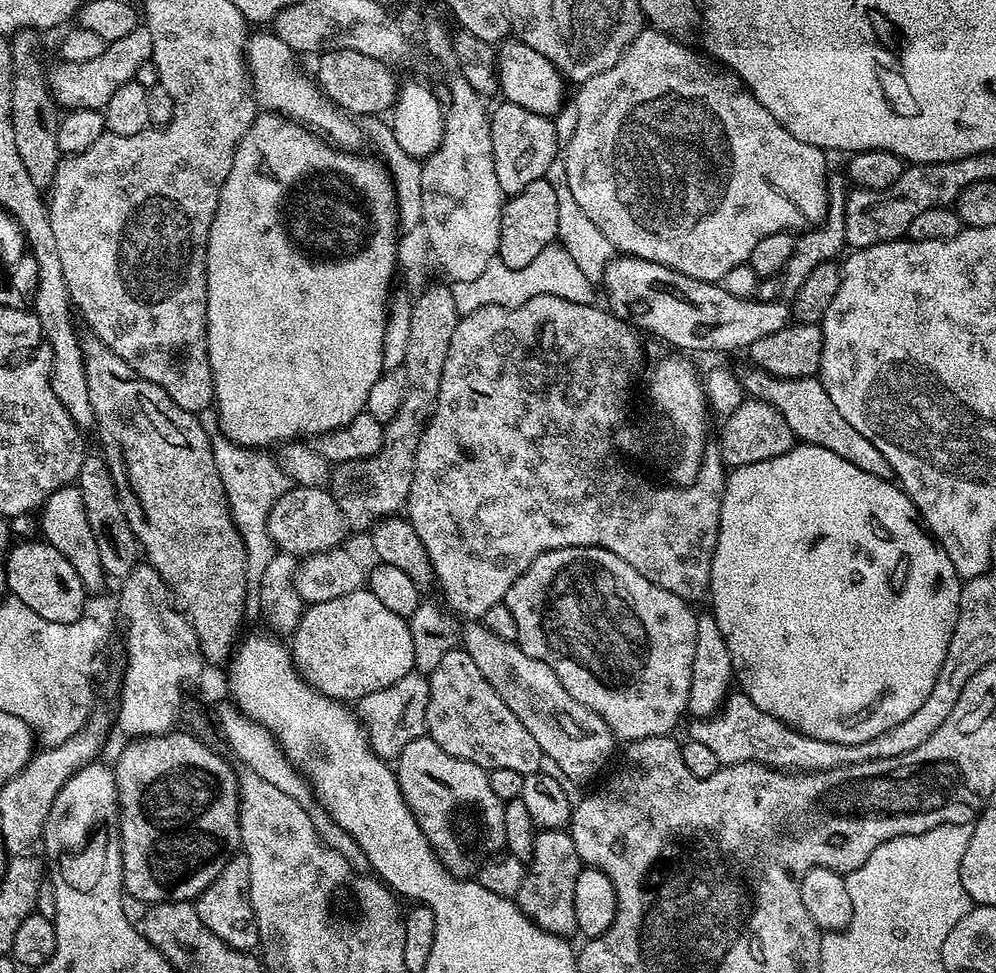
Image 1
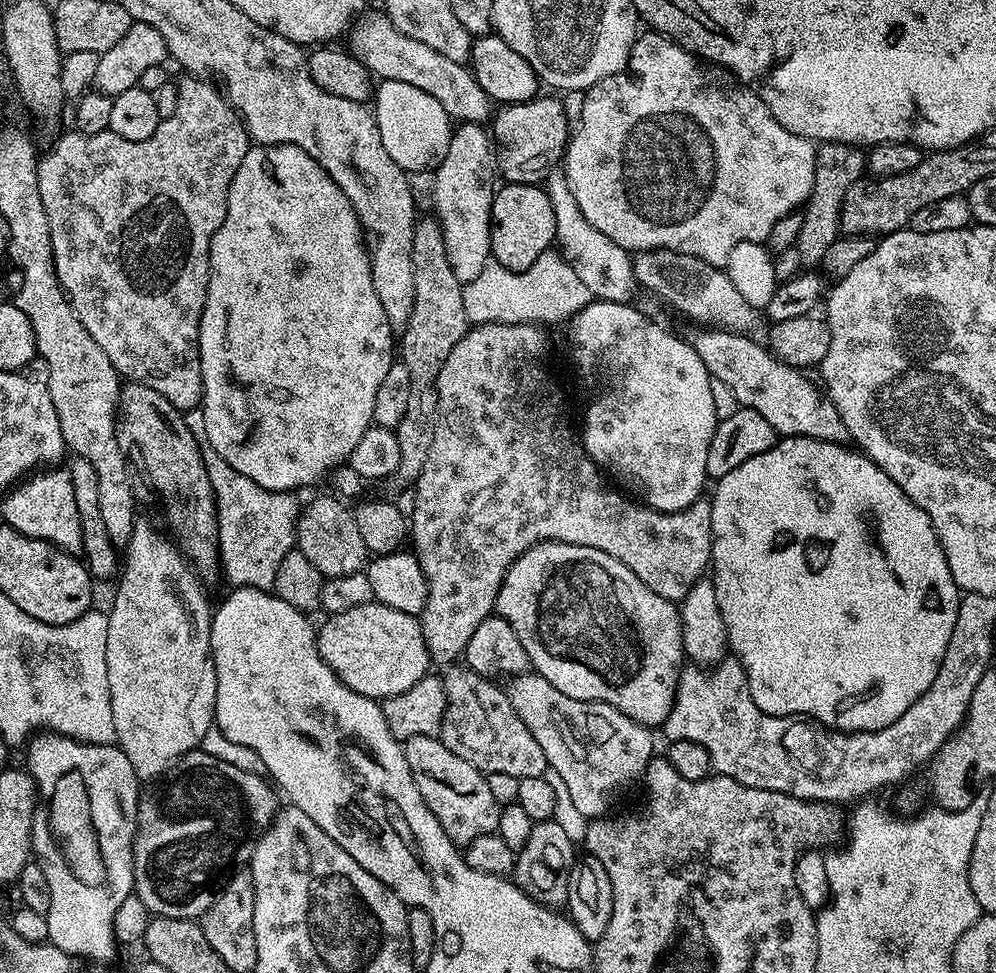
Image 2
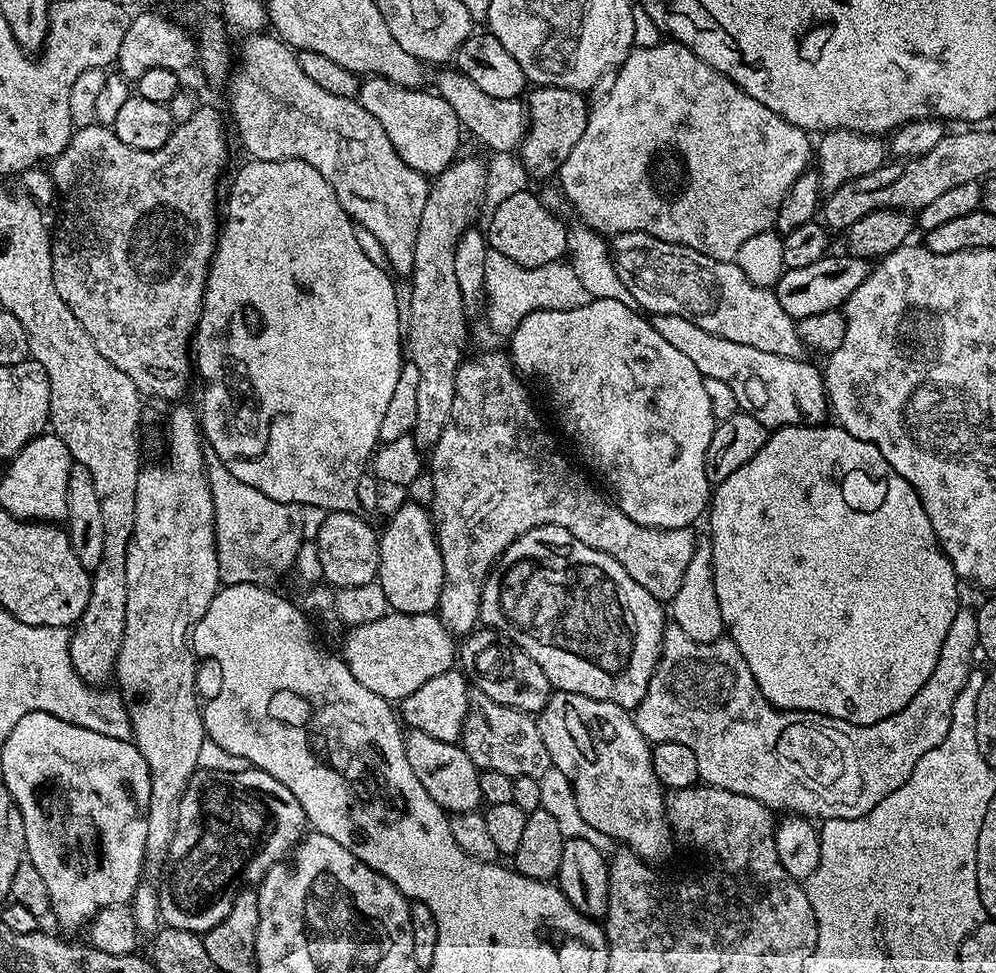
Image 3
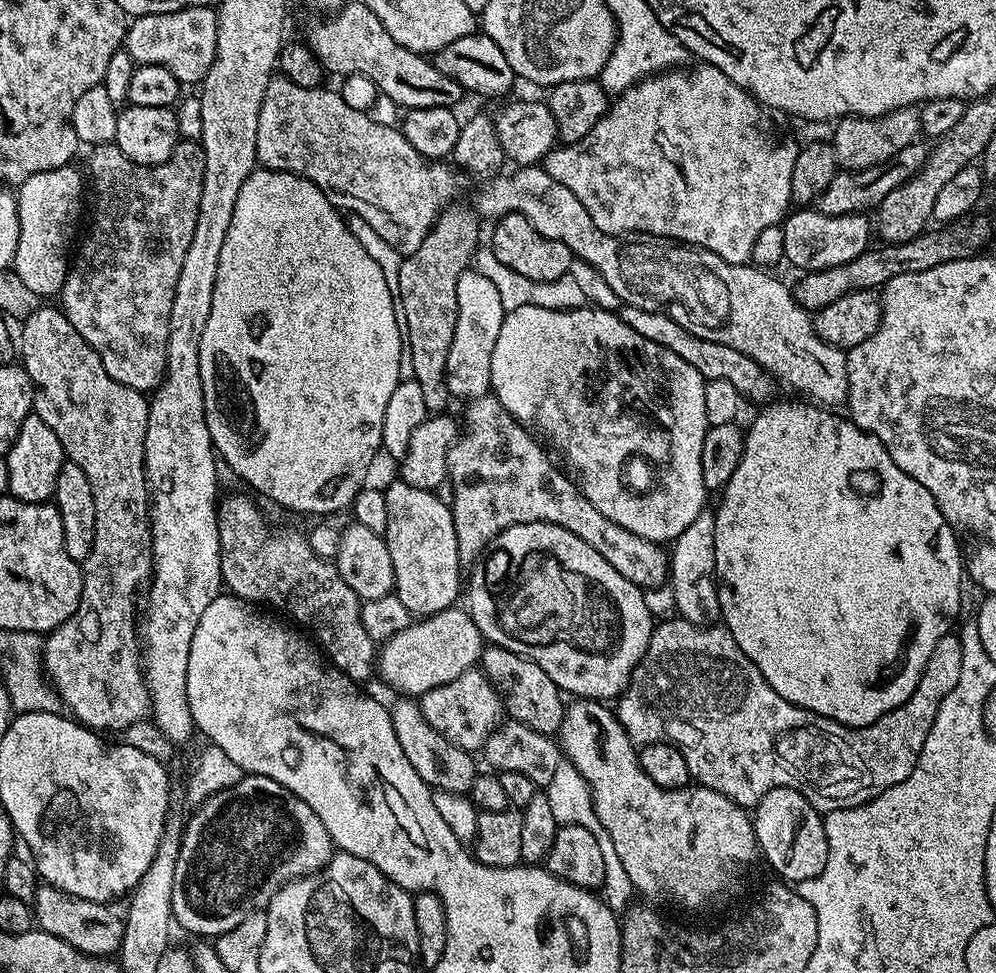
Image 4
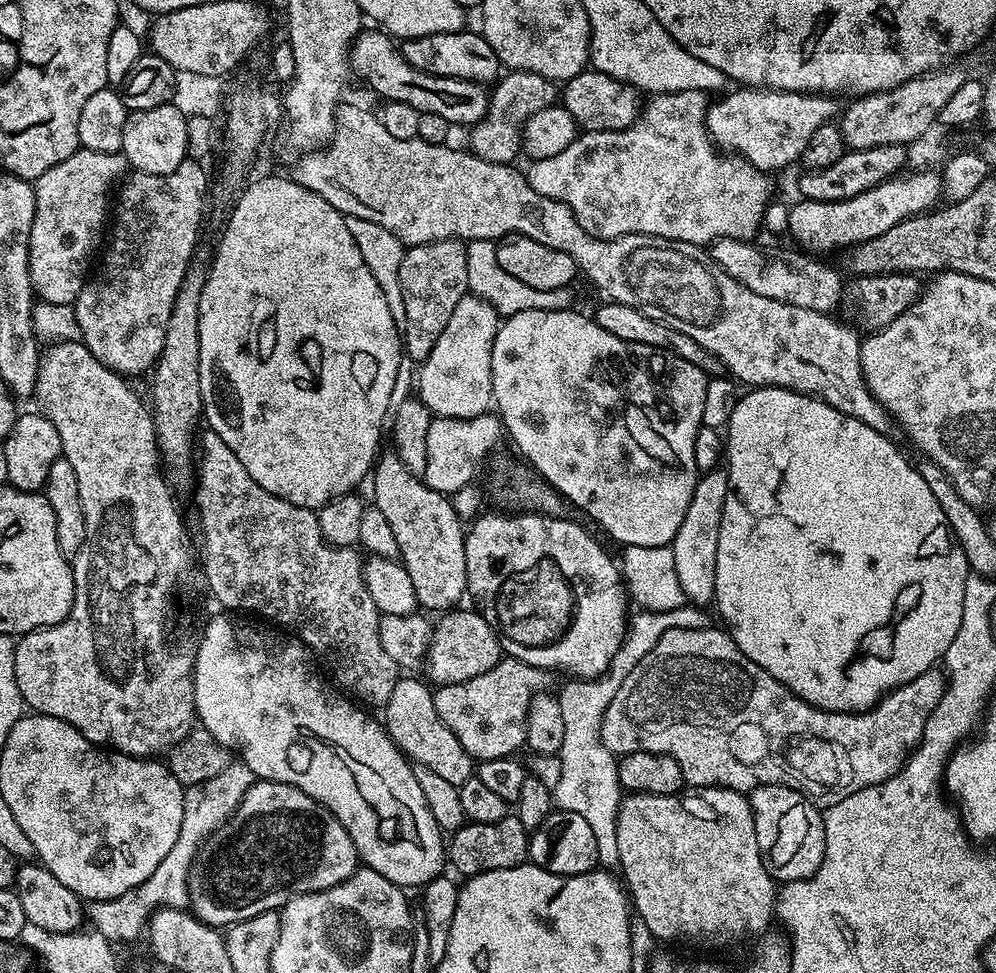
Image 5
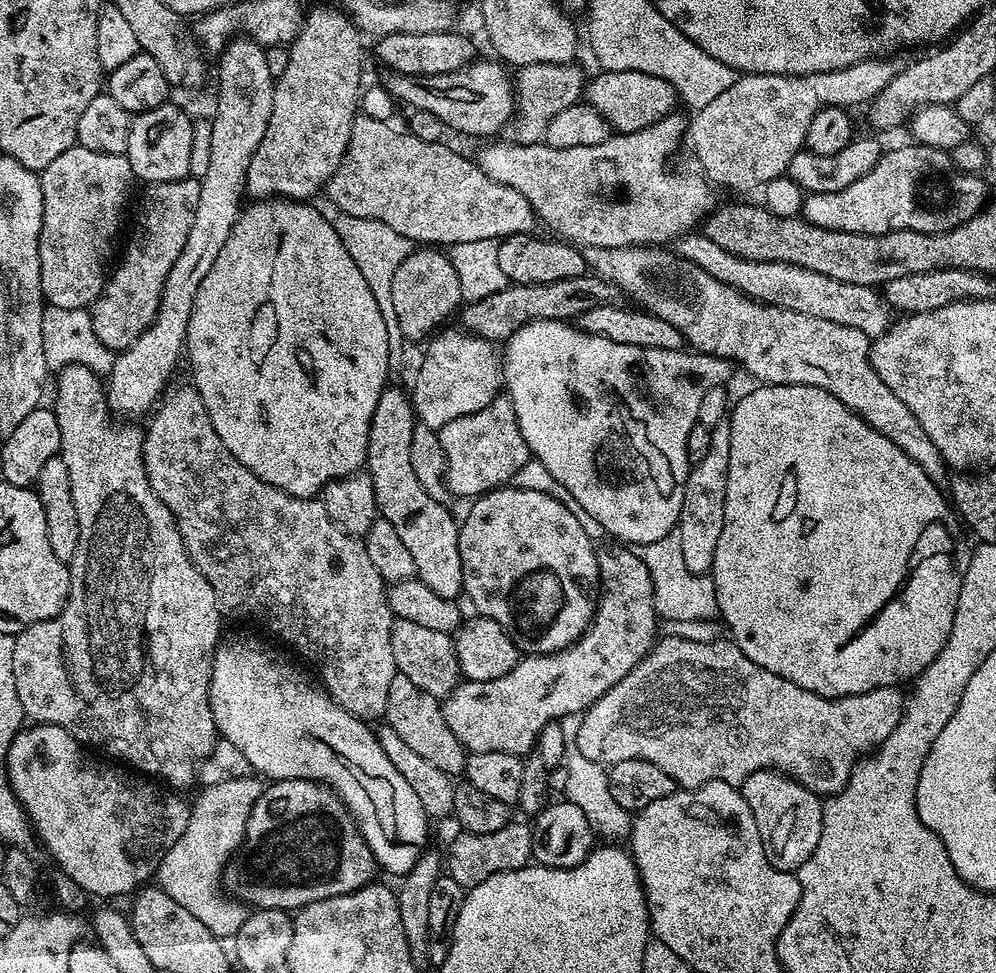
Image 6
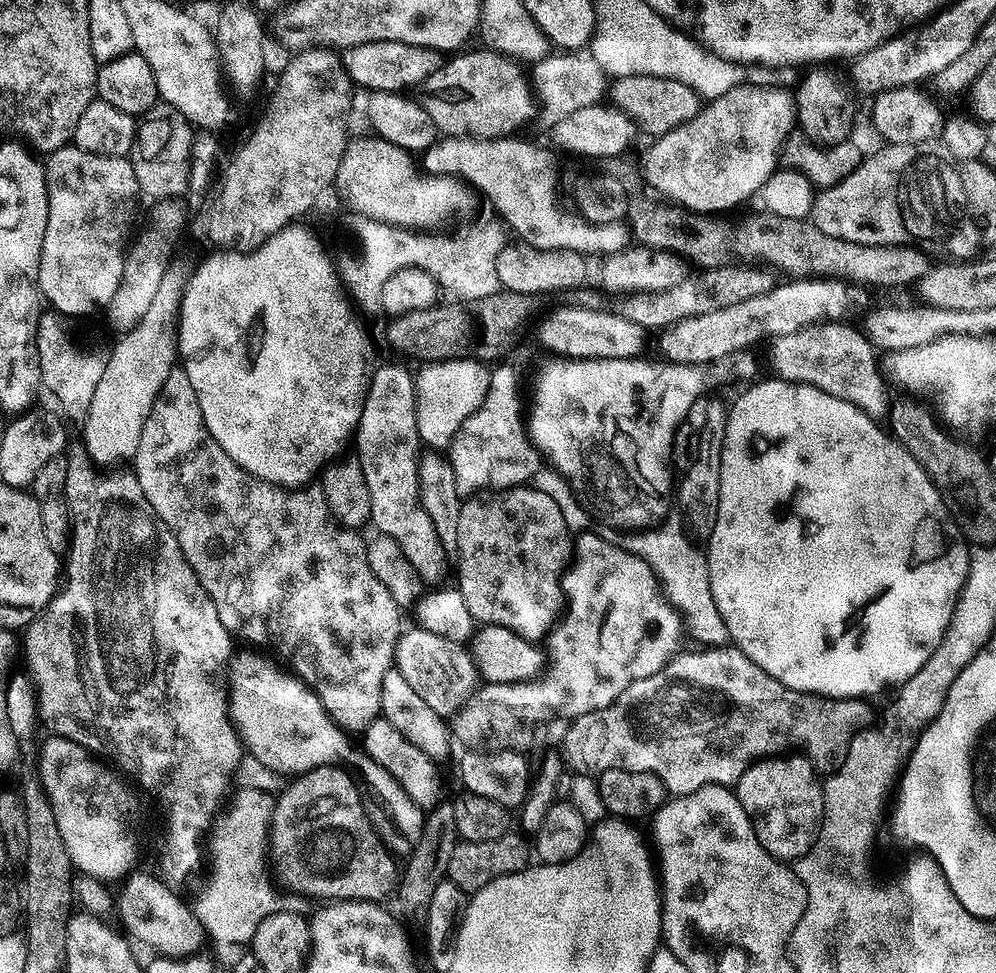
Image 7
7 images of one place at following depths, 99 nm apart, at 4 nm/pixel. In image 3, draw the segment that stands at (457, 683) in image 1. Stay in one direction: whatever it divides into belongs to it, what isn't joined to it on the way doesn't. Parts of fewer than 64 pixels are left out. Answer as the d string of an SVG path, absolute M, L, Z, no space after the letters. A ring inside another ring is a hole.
M477 691L469 695L460 745L479 771L490 769L513 778L524 776L539 779L552 767L552 759L543 745L535 719L527 712L502 706Z

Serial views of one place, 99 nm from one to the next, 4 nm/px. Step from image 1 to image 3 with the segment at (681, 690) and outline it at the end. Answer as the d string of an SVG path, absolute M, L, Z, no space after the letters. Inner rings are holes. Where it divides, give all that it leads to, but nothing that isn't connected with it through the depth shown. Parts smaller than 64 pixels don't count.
M551 524L519 536L500 555L499 572L500 612L516 631L516 645L542 666L542 674L553 689L609 700L629 710L644 701L656 663L662 658L666 608L642 590L614 558L578 542L562 526Z

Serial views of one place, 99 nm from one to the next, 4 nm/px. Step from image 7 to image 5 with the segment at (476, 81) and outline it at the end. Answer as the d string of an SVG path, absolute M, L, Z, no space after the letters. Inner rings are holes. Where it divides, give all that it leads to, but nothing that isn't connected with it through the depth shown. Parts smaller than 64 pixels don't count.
M380 30L372 31L376 32L361 31L352 43L350 68L355 75L357 72L378 95L385 96L396 104L417 108L417 113L420 114L433 112L435 115L441 115L452 126L477 124L487 114L490 92L485 85L458 78L442 78L418 70L410 66L410 62L406 62L403 51L394 43L393 37Z

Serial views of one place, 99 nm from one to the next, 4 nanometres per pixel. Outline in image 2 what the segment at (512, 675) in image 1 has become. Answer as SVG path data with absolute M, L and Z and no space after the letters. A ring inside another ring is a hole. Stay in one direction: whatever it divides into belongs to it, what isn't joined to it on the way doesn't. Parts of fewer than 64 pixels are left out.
M520 674L509 680L512 681L506 685L506 693L510 704L535 741L542 746L548 766L558 770L559 777L566 782L571 801L579 813L587 818L603 817L609 811L607 808L611 806L616 791L626 787L631 780L636 780L639 776L641 779L647 773L648 762L654 755L654 749L652 736L648 733L651 731L645 725L634 722L629 716L602 700L570 698L570 694L562 694L562 690L550 686L550 682L546 682L546 678L538 674Z

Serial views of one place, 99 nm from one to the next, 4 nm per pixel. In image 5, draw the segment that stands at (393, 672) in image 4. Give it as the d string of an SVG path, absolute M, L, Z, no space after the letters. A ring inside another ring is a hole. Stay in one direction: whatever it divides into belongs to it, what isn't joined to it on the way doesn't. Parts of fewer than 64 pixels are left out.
M452 610L435 621L432 641L426 657L427 679L433 685L466 682L470 678L478 678L478 674L486 674L502 659L500 637L486 622L486 618L475 610L460 612Z

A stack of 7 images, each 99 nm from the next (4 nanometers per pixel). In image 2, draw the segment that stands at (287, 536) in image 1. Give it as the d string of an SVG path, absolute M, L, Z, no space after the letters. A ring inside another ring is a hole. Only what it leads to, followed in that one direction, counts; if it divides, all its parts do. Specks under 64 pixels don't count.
M335 495L320 496L309 504L303 505L296 522L295 547L319 570L321 577L341 576L361 571L369 559L370 553L358 534L353 509L343 499Z

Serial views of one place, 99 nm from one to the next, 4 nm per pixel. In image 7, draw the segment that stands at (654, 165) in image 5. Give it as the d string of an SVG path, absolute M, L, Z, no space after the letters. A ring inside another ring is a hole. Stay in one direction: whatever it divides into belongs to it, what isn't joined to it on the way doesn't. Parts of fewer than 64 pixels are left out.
M449 136L440 138L427 151L423 153L425 173L439 176L457 178L461 176L472 188L477 188L490 203L496 207L496 212L501 216L509 229L517 232L519 239L525 244L541 248L542 250L574 250L582 252L589 258L605 258L614 255L629 247L630 232L623 223L590 224L587 220L571 218L556 205L556 192L558 196L558 176L552 173L552 164L548 156L540 148L535 148L528 140L520 138L497 138L495 140L481 140L467 136Z

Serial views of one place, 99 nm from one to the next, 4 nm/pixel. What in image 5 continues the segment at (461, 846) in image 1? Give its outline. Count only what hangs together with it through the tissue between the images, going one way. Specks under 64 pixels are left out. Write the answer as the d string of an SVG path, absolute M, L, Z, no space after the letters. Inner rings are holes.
M408 674L397 679L388 701L383 704L382 723L388 731L388 737L395 742L396 747L408 757L412 764L426 766L426 770L434 770L446 782L460 785L474 775L472 755L465 750L462 742L450 734L450 726L438 718L438 710L434 710L433 689L423 679L415 680L415 675Z

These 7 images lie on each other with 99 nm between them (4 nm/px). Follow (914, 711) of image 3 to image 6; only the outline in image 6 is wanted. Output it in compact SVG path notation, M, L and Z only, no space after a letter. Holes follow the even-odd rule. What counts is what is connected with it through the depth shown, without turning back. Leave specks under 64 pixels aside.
M664 636L657 639L652 651L637 664L633 672L626 674L626 678L622 678L622 682L618 682L601 700L591 704L583 713L574 748L575 751L581 752L586 758L592 759L594 763L603 766L611 766L623 760L654 762L654 766L658 766L658 770L666 770L666 774L670 774L672 781L684 790L699 790L702 785L711 780L721 780L727 784L740 786L755 772L767 770L782 772L798 781L806 790L815 792L821 798L827 798L835 796L837 792L848 785L848 779L852 777L852 769L855 768L856 761L861 759L862 754L871 753L879 748L880 744L886 742L886 738L890 738L890 734L894 734L898 722L904 716L906 707L905 693L903 696L900 691L899 687L889 686L887 688L875 688L857 696L839 698L819 696L778 674L770 674L770 670L750 662L750 658L746 658L746 654L742 654L742 650L731 639L719 638L710 642L692 642L678 636Z

